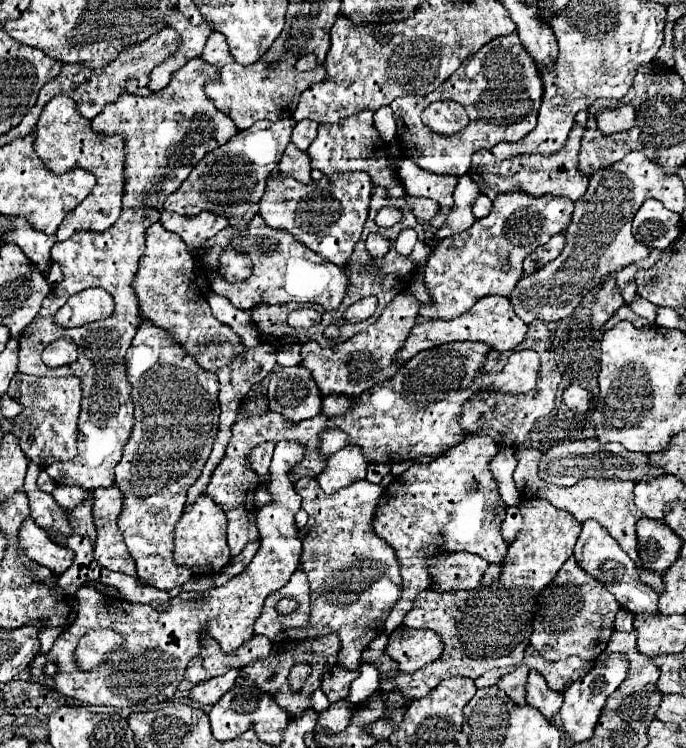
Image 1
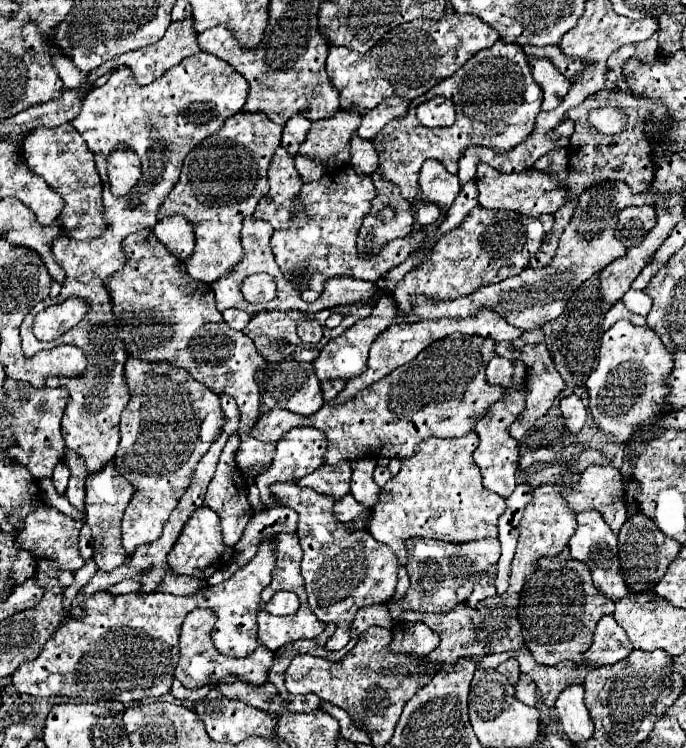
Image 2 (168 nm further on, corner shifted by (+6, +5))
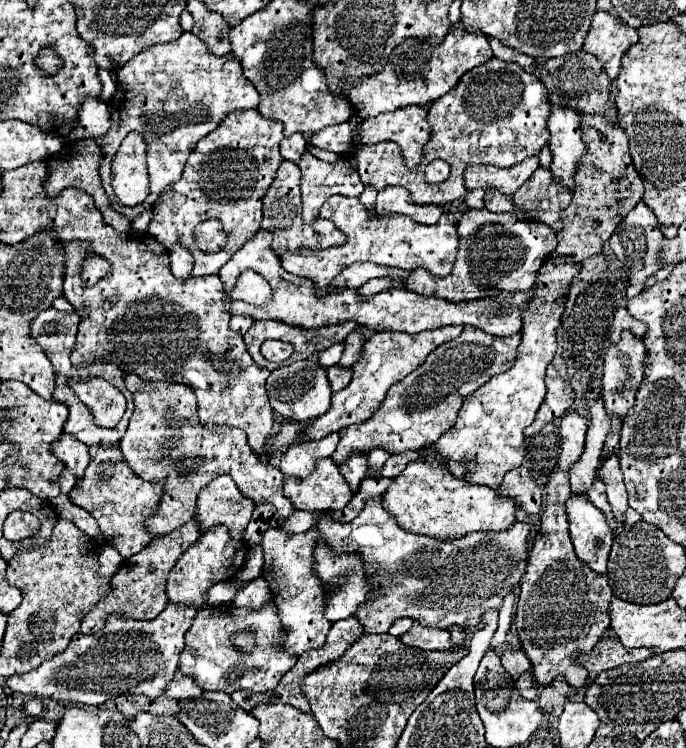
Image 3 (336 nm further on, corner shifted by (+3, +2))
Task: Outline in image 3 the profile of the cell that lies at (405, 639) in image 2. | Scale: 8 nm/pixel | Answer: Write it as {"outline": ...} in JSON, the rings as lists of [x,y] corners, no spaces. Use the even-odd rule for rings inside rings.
{"outline":[[[413,623],[411,631],[401,635],[401,641],[409,647],[419,647],[427,651],[443,651],[451,649],[451,633],[435,627],[423,627],[421,623]]]}

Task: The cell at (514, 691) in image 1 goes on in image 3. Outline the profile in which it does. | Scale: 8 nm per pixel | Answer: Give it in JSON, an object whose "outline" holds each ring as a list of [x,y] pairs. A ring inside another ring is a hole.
{"outline":[[[505,649],[501,653],[501,663],[513,679],[519,679],[527,669],[531,669],[531,663],[529,663],[527,655],[519,649]]]}

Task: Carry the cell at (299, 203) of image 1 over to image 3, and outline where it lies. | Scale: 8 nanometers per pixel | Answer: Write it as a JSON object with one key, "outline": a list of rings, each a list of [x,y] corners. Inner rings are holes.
{"outline":[[[333,195],[323,203],[319,217],[333,221],[335,227],[347,235],[347,243],[341,247],[331,247],[323,251],[301,251],[295,255],[281,257],[281,265],[285,271],[311,279],[315,283],[317,297],[323,297],[323,291],[333,281],[333,277],[339,275],[341,269],[345,269],[355,261],[371,261],[377,265],[399,267],[407,271],[415,271],[423,267],[431,271],[431,275],[435,277],[447,277],[453,269],[455,255],[457,255],[457,227],[455,227],[453,213],[443,213],[439,223],[435,225],[413,223],[407,215],[369,219],[367,209],[361,205],[359,197]]]}

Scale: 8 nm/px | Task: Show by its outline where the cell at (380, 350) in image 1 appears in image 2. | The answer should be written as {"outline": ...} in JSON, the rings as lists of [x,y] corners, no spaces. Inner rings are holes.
{"outline":[[[384,294],[380,296],[378,304],[374,306],[372,314],[360,322],[356,322],[352,328],[348,328],[342,336],[330,340],[322,350],[320,350],[320,356],[312,362],[314,370],[316,370],[316,376],[320,376],[320,380],[332,380],[332,378],[342,378],[342,380],[350,380],[354,376],[360,376],[364,372],[364,368],[368,366],[368,352],[370,352],[370,346],[372,342],[390,326],[394,324],[394,320],[398,318],[398,308],[396,308],[396,302],[390,294]]]}

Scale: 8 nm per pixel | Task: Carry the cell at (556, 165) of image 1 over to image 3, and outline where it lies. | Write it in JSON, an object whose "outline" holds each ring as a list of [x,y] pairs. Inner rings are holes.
{"outline":[[[485,189],[487,193],[487,203],[485,203],[485,209],[493,211],[493,213],[515,213],[519,219],[525,219],[525,215],[513,205],[511,201],[511,195],[503,195],[499,193],[497,189]]]}

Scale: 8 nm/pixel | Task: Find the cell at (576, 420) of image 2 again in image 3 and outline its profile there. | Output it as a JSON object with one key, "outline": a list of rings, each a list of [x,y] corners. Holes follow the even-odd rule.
{"outline":[[[569,411],[561,421],[561,455],[557,459],[555,471],[549,475],[545,485],[545,507],[541,513],[541,531],[535,537],[527,573],[521,581],[521,593],[517,599],[515,625],[523,645],[525,655],[533,665],[533,675],[539,685],[549,685],[555,677],[563,675],[569,685],[585,687],[587,671],[581,665],[575,665],[575,657],[581,651],[591,651],[599,641],[601,633],[609,627],[609,601],[613,591],[605,575],[599,575],[583,563],[569,539],[569,523],[565,515],[565,501],[571,497],[569,487],[569,469],[579,461],[585,447],[587,419]]]}

